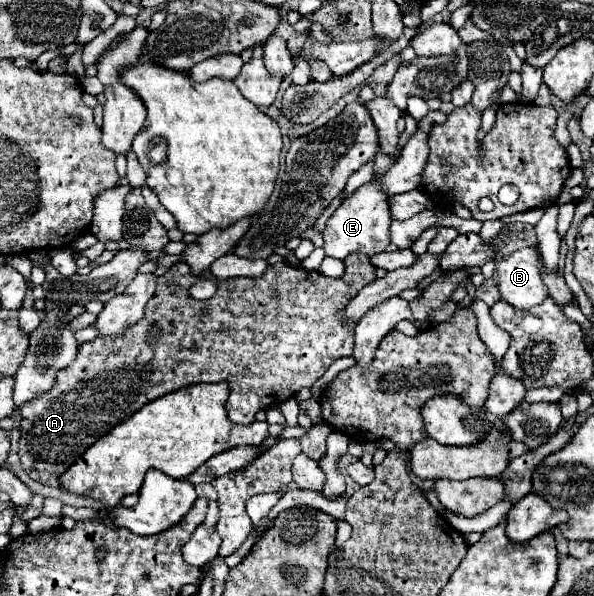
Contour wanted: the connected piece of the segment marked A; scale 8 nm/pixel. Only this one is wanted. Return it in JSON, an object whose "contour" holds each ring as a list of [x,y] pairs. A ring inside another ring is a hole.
{"contour":[[[353,253],[345,261],[345,275],[341,279],[329,279],[319,271],[307,271],[293,265],[269,265],[263,277],[231,277],[219,281],[211,271],[199,277],[189,275],[185,261],[177,261],[171,269],[157,279],[157,293],[149,299],[145,307],[145,317],[137,321],[123,337],[97,337],[95,341],[83,343],[77,357],[69,369],[57,373],[53,389],[37,401],[27,401],[21,407],[21,439],[19,457],[25,473],[43,483],[59,485],[59,475],[77,461],[87,447],[91,447],[99,437],[109,433],[115,425],[131,417],[143,405],[195,383],[229,383],[231,397],[227,403],[227,417],[231,423],[249,425],[255,421],[259,409],[269,409],[281,405],[285,399],[297,395],[301,387],[311,387],[333,361],[353,355],[353,331],[345,327],[343,309],[347,301],[357,295],[367,283],[377,279],[375,265],[363,253]],[[199,279],[213,279],[217,293],[213,299],[197,301],[185,289]],[[167,285],[177,285],[177,291],[169,291]],[[157,323],[161,327],[161,339],[155,345],[147,345],[147,327]]]}

